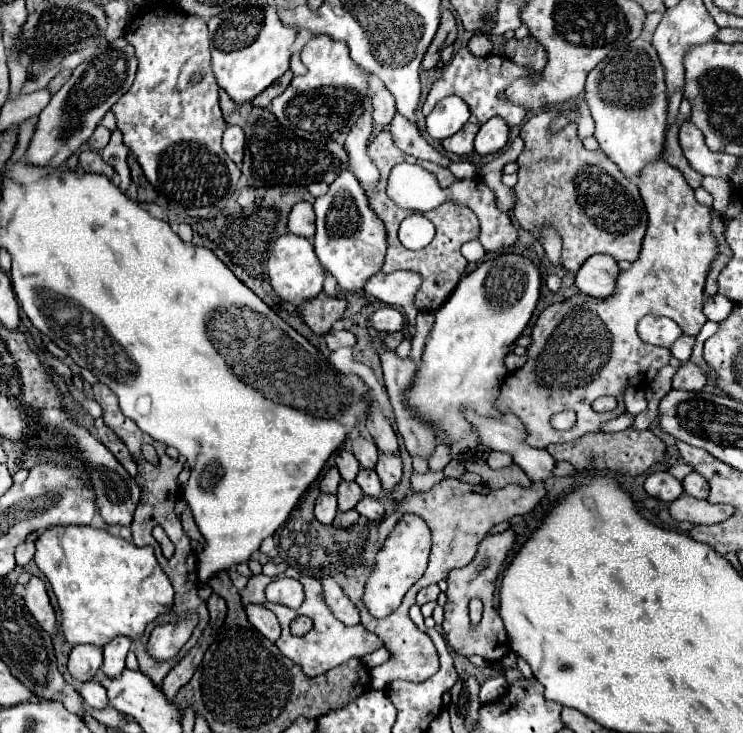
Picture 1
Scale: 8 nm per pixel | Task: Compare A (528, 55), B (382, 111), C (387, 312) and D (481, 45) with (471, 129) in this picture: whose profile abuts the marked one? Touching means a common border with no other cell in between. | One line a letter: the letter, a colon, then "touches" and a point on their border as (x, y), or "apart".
A: apart
B: apart
C: apart
D: apart

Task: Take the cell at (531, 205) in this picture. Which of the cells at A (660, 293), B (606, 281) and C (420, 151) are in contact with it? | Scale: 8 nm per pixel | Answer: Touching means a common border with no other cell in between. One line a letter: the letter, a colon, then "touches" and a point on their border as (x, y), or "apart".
A: touches (647, 221)
B: touches (596, 254)
C: apart

